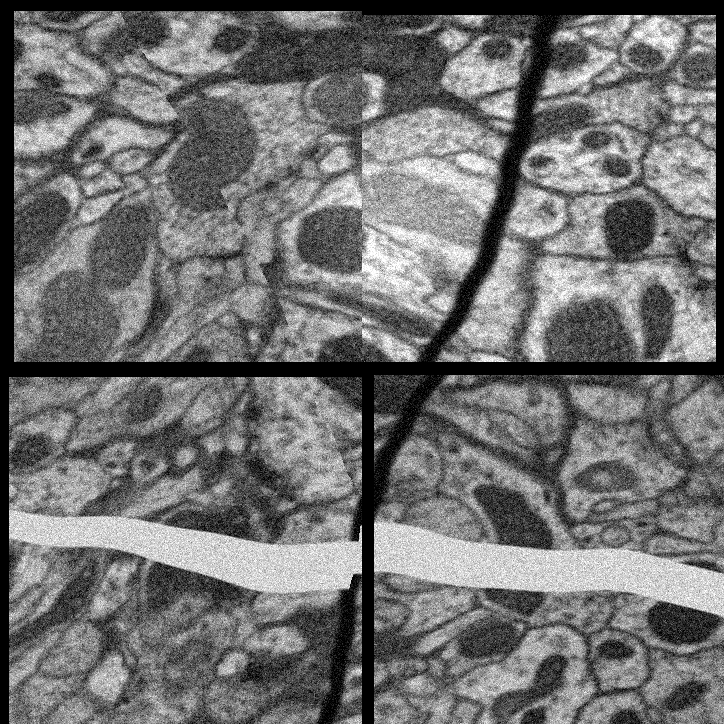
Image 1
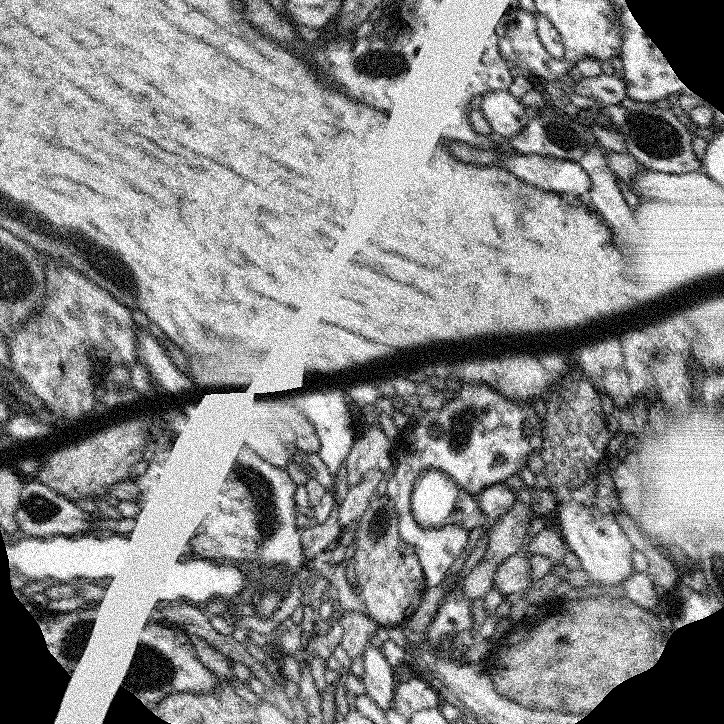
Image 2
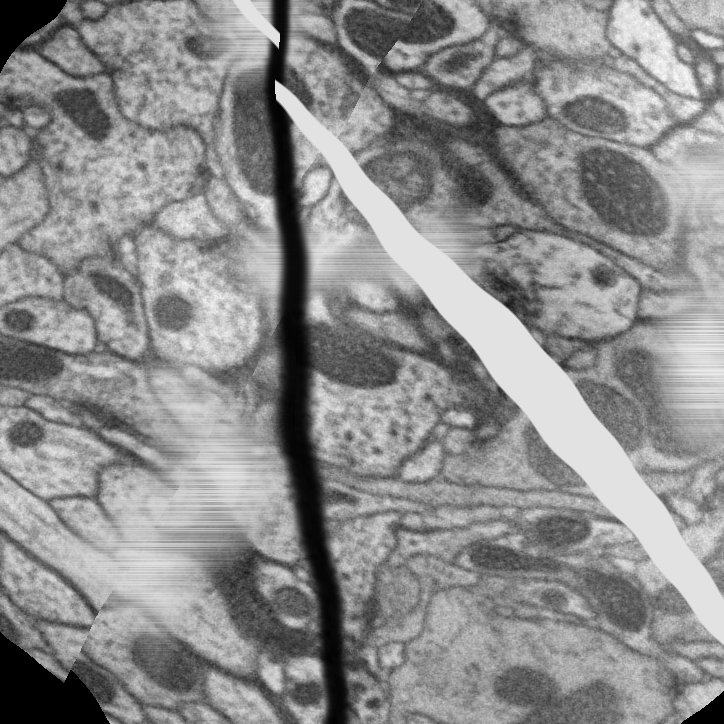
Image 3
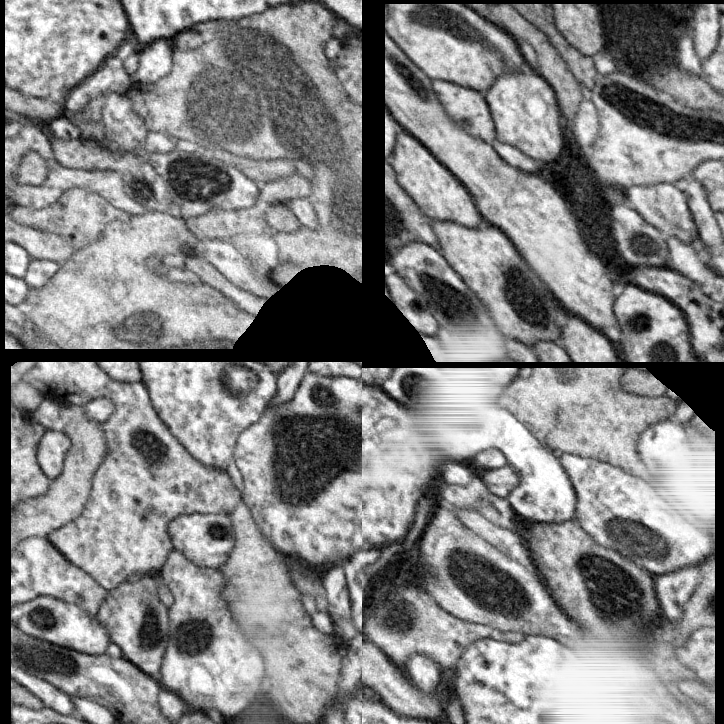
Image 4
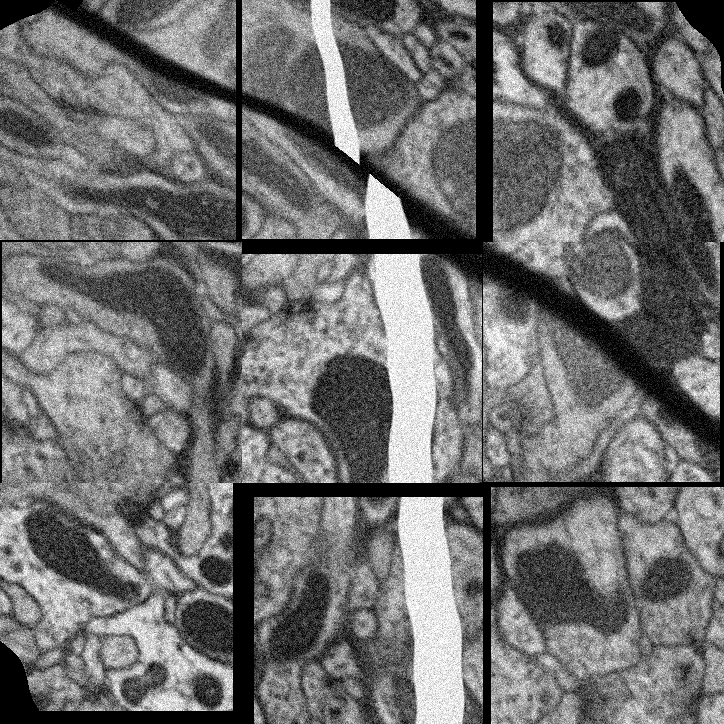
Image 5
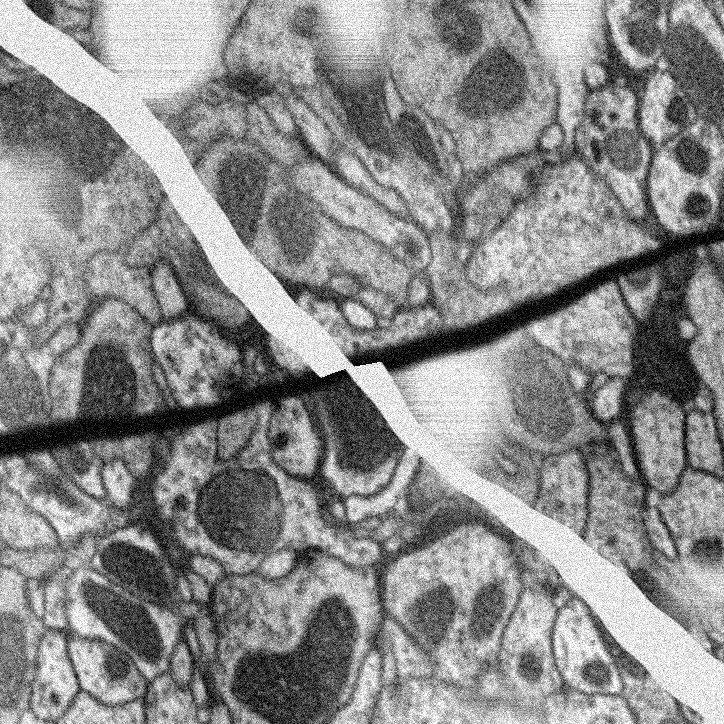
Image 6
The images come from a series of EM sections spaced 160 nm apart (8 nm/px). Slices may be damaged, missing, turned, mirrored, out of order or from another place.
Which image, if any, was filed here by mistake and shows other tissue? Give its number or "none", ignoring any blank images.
2

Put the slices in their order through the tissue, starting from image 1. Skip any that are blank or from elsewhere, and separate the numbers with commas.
1, 5, 6, 3, 4

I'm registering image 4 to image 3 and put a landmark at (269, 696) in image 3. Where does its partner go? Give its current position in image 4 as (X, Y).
(594, 325)

